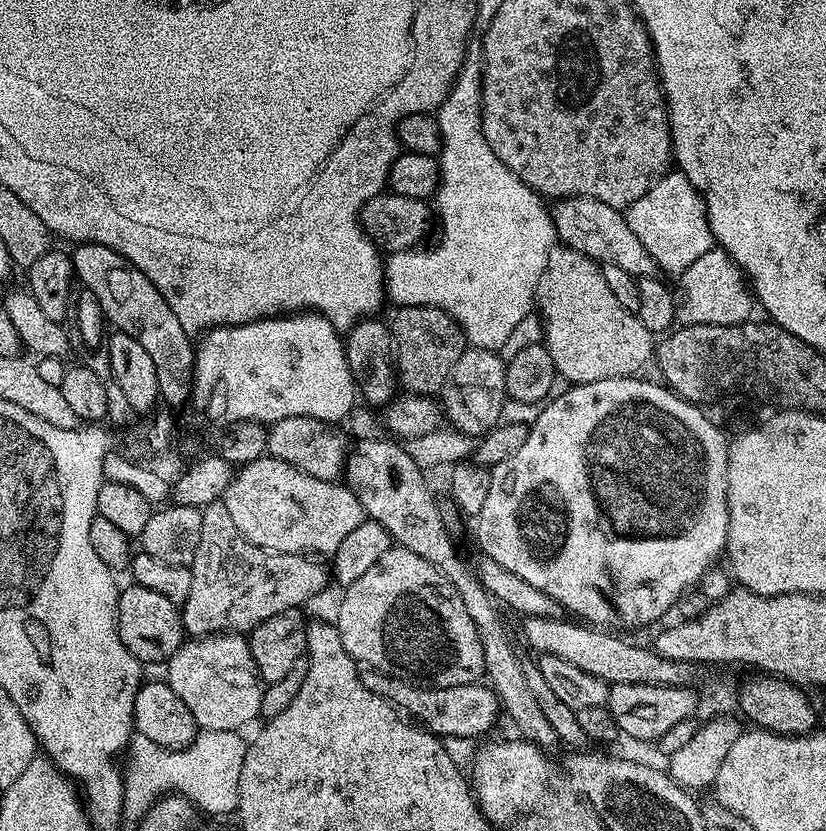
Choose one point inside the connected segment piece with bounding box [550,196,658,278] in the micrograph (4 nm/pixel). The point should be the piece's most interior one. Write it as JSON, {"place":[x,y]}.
{"place":[591,228]}

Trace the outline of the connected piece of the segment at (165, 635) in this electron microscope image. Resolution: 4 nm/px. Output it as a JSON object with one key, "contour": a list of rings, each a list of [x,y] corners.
{"contour":[[[132,582],[129,588],[119,593],[116,598],[116,629],[130,654],[140,661],[141,665],[163,665],[180,649],[186,639],[184,618],[181,609],[174,602],[162,598],[154,590]]]}

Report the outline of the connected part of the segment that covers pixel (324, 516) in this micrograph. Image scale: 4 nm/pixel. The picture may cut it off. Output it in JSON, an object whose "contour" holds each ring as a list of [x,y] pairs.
{"contour":[[[267,454],[260,459],[235,469],[232,481],[223,494],[223,502],[230,514],[230,522],[251,544],[264,549],[265,552],[294,552],[297,554],[331,554],[338,550],[342,542],[349,542],[354,537],[354,530],[364,524],[364,508],[352,489],[343,483],[322,478],[310,478],[302,470],[286,462],[276,460]]]}

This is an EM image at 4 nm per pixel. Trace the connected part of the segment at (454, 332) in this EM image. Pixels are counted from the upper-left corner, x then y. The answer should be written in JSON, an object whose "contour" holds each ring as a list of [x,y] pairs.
{"contour":[[[410,306],[409,308],[397,307],[396,317],[390,320],[392,329],[392,342],[396,353],[396,367],[398,369],[398,384],[405,393],[413,396],[432,396],[443,389],[448,381],[450,370],[454,362],[463,354],[466,341],[464,331],[456,324],[456,319],[446,314],[440,308],[430,306]]]}

